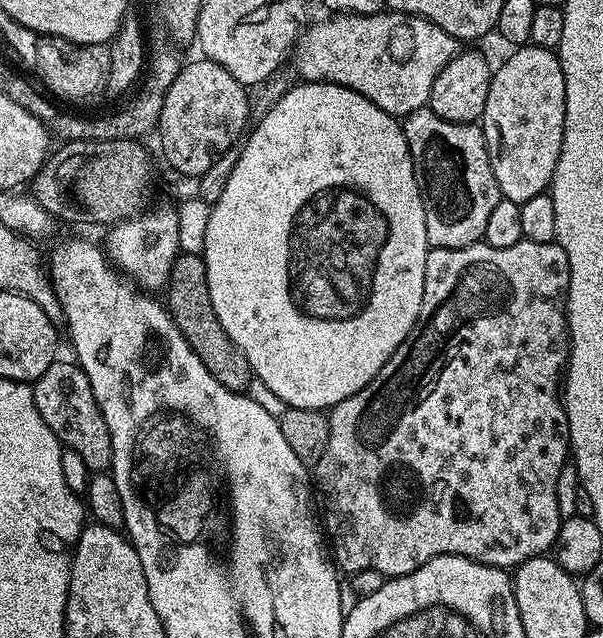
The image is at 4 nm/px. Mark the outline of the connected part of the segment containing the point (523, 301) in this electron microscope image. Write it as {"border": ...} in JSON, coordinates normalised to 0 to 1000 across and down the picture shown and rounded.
{"border":[[[869,375],[851,387],[828,390],[794,381],[768,390],[715,389],[708,395],[703,469],[683,519],[677,519],[670,538],[657,544],[643,569],[630,575],[625,588],[595,616],[546,643],[544,701],[537,701],[537,713],[517,735],[526,765],[527,760],[534,765],[549,801],[567,809],[547,810],[542,817],[539,812],[537,823],[551,850],[552,878],[569,900],[630,895],[640,908],[668,904],[736,870],[774,873],[846,895],[876,876],[910,868],[920,859],[935,815],[925,793],[922,757],[945,710],[945,671],[929,614],[939,563],[945,558],[945,525],[939,513],[944,436],[942,400],[935,387],[919,378],[882,381]]]}

